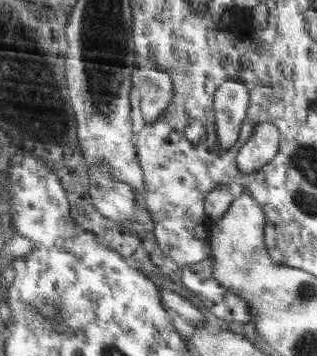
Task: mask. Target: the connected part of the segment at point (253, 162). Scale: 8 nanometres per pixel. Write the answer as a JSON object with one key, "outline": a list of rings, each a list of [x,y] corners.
{"outline":[[[271,122],[260,123],[249,141],[236,154],[238,173],[253,174],[267,165],[279,151],[280,132]]]}

